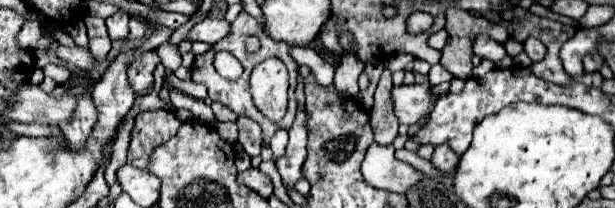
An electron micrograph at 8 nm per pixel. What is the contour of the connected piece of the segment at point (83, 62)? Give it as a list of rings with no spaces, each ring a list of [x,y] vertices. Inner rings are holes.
[[[54,38],[48,42],[46,52],[48,52],[48,54],[56,54],[60,60],[70,62],[70,64],[74,64],[74,66],[80,68],[80,70],[90,70],[92,64],[94,64],[88,48],[80,48],[80,46],[66,48],[66,46],[62,46],[58,40],[54,40]]]

